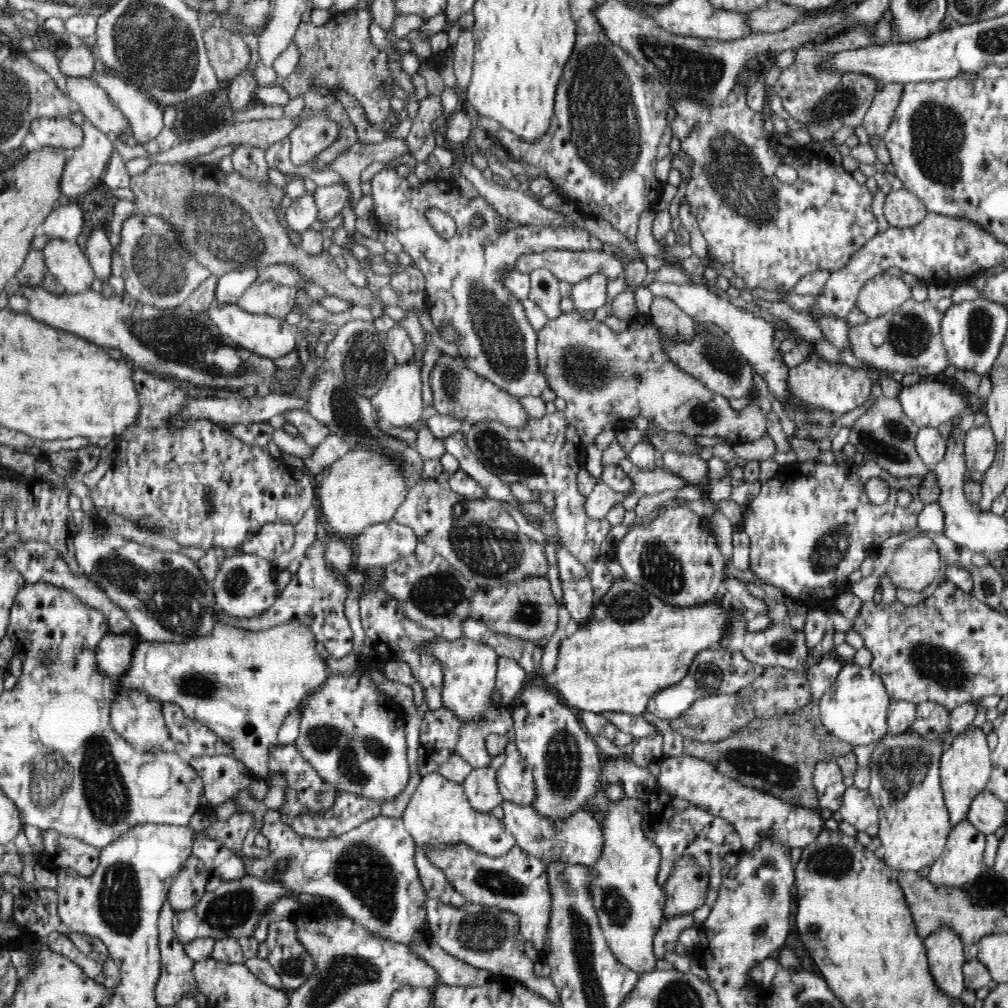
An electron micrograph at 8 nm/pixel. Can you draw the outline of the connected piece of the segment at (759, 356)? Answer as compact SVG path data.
M650 282L650 291L653 296L668 297L676 303L688 316L698 322L715 324L720 331L733 343L733 347L750 363L753 371L767 382L768 392L771 398L777 398L780 402L785 401L787 395L786 377L790 368L782 360L782 353L774 349L774 328L762 316L754 315L746 311L741 304L731 303L712 291L706 290L705 286L690 284L676 284L666 282Z

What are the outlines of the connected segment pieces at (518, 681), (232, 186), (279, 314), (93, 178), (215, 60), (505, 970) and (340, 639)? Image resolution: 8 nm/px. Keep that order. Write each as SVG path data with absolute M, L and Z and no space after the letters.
M498 657L495 688L501 696L500 707L509 706L514 702L514 694L522 690L526 682L526 671L514 660L506 657Z
M152 162L144 172L131 176L129 188L134 193L134 205L138 206L140 211L144 211L144 214L161 214L162 218L166 218L166 222L173 224L178 238L181 238L182 245L194 254L198 263L208 267L212 275L219 276L234 269L244 268L244 266L264 270L271 264L288 263L296 267L296 271L300 273L303 280L310 280L322 286L328 291L328 294L348 300L352 305L367 306L376 318L384 315L384 303L376 300L376 296L367 286L358 287L350 282L348 275L334 263L334 257L326 249L312 256L304 252L300 246L293 244L288 238L286 229L280 225L275 215L275 210L285 196L284 190L270 182L263 184L263 182L244 179L235 169L226 175L214 165Z
M254 282L237 301L252 314L263 314L285 320L295 309L297 289L269 282Z
M88 117L81 125L83 141L64 166L60 194L78 200L101 181L114 150L113 137L96 128Z
M218 21L203 31L208 60L219 81L234 80L250 62L250 49L242 38L240 32L227 30Z
M429 897L424 902L424 909L429 937L448 954L490 974L514 979L534 990L534 993L542 994L542 997L546 997L554 1005L561 1004L559 988L550 977L536 975L534 963L524 953L525 942L522 935L518 934L519 919L516 915L468 902L466 907L454 909L438 899Z
M314 539L306 551L304 560L295 574L292 574L288 586L277 594L277 600L264 614L252 618L235 618L228 616L224 611L217 613L217 622L224 625L236 625L240 629L260 630L280 624L286 624L290 620L299 620L310 627L317 642L324 644L326 650L334 659L342 658L353 652L352 628L344 613L344 602L349 591L346 576L333 568L325 558L326 543L320 539Z

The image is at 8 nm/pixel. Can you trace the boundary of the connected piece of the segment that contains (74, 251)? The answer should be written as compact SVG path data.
M51 238L42 249L48 271L58 279L66 293L90 291L96 273L86 254L75 241Z

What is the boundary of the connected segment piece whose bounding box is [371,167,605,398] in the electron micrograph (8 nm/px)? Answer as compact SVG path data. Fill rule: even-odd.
M386 167L376 173L371 179L373 211L378 226L384 231L390 231L401 242L403 250L410 256L411 260L425 276L425 292L428 292L429 313L437 329L440 324L452 323L458 340L454 342L458 346L459 356L466 365L480 376L491 380L502 390L509 392L512 396L540 396L546 388L546 377L540 370L537 355L538 333L528 321L524 313L522 301L504 287L504 278L512 270L517 270L518 258L524 254L539 254L554 252L554 250L604 250L605 246L595 235L580 228L534 226L520 226L513 220L500 220L500 212L486 201L481 195L470 197L460 193L455 182L432 180L422 182L421 186L412 187L406 178L402 178L391 167ZM428 208L440 208L446 212L456 223L457 232L454 236L445 240L428 222L426 210ZM480 215L486 221L485 225L478 229L472 226L473 217Z

